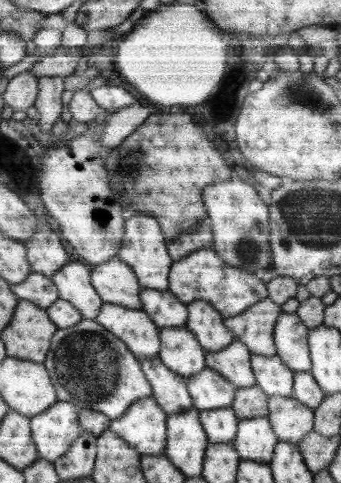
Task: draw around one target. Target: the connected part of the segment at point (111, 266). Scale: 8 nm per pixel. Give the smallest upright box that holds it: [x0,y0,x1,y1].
[90,258,141,310]

